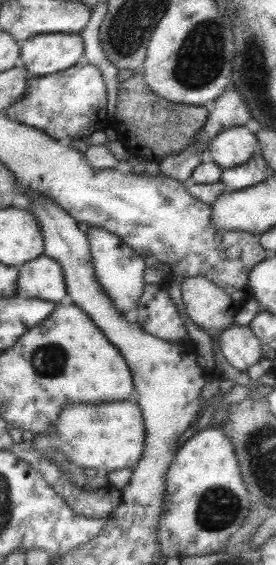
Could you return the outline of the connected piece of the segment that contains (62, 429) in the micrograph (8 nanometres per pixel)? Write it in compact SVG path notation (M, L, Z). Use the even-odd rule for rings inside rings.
M130 401L63 405L46 433L33 434L32 447L41 455L58 452L79 468L93 468L107 474L132 468L141 458L144 426L139 407Z

